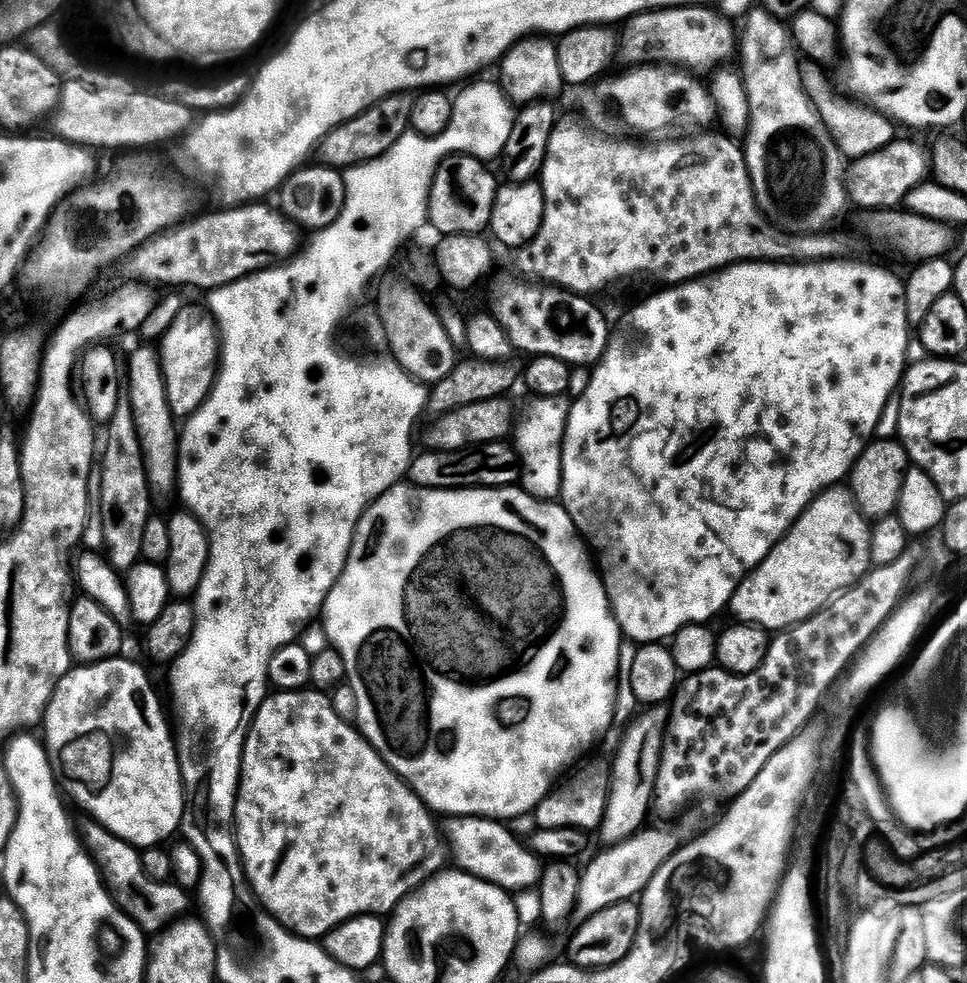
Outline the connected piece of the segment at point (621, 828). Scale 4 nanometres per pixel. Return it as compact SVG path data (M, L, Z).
M648 710L645 712L648 712L643 716L643 714L637 715L635 719L631 721L627 725L628 733L625 734L624 737L620 740L620 749L616 752L616 761L611 761L611 784L609 786L609 796L608 801L606 802L605 806L605 814L604 817L601 820L601 824L598 829L598 835L600 835L601 845L604 846L611 846L614 844L620 844L624 840L629 840L632 836L635 836L637 832L641 831L645 827L644 819L647 818L648 812L650 816L650 807L653 805L654 802L654 795L656 792L656 774L658 770L660 769L660 754L662 752L662 746L664 745L664 729L666 727L666 716L663 711L658 712L660 710Z

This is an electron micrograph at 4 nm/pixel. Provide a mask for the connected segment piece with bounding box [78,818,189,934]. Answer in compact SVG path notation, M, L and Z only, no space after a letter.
M85 819L78 832L82 843L100 870L101 877L112 893L116 905L131 918L145 934L159 934L169 924L181 919L188 908L189 893L179 888L175 882L165 882L150 878L146 874L141 853L122 838L110 834L97 820Z

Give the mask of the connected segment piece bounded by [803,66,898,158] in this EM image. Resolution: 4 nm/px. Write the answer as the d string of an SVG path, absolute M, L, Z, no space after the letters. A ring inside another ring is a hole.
M812 66L812 69L803 73L804 90L812 100L816 113L822 118L822 122L832 133L834 142L840 147L840 155L845 158L855 158L872 154L882 150L886 145L897 139L898 128L889 117L882 112L877 112L872 106L855 99L847 100L844 96L836 96L834 89L828 85L828 80L820 72L821 69Z

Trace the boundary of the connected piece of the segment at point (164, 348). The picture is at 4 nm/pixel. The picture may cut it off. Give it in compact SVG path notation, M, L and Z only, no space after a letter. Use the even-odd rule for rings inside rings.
M185 306L158 344L168 401L172 415L177 418L187 418L204 405L212 392L218 365L222 360L222 345L216 321L213 320L211 311L201 308Z

